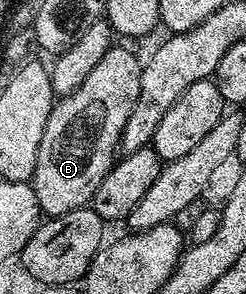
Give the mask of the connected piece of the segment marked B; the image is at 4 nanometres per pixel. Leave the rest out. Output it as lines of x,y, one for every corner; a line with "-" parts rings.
114,44
109,47
107,56
103,56
103,60
99,60
99,64
91,68
87,80
83,80
83,84
79,84
75,92
54,101
53,115
47,120
47,128
43,128
43,140
39,140
39,156
35,160
35,172
31,179
35,200
39,200
42,215
54,218
63,212
78,210
79,207
92,203
95,188
103,184
103,176
107,176
113,166
127,116
131,116
135,100
139,100
142,65
142,59
137,59
127,47

